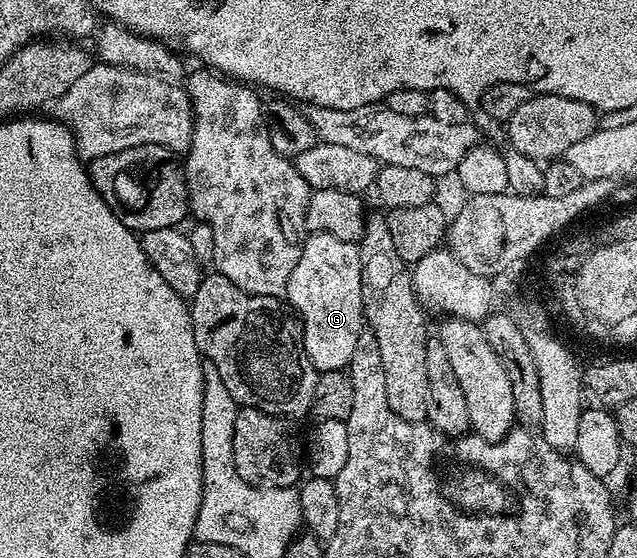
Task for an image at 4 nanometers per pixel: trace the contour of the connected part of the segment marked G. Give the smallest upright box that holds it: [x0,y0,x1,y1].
[287,234,365,373]

